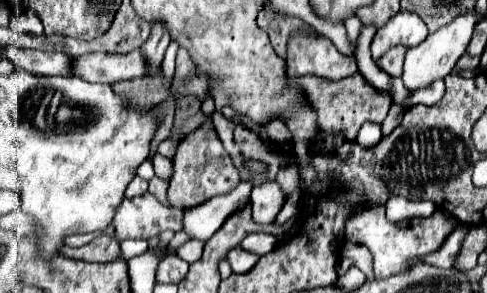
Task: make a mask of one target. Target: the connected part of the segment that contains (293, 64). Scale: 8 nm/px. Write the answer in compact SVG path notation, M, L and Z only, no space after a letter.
M303 32L293 34L293 40L289 40L285 62L289 78L313 74L327 80L343 80L358 71L357 60L341 54L329 38L309 38Z

